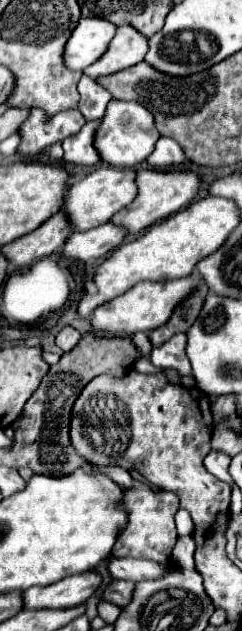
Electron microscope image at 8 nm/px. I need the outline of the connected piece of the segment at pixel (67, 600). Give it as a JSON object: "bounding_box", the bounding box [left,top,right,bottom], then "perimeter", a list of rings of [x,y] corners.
{"bounding_box":[22,571,100,609],"perimeter":[[[86,571],[46,587],[30,587],[22,593],[22,609],[70,609],[86,601],[100,585],[100,575]]]}

